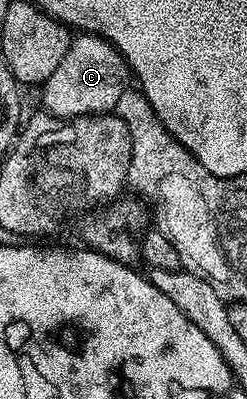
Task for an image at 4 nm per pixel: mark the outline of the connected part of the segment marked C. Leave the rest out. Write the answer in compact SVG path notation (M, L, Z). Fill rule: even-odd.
M78 33L72 39L67 48L67 56L59 60L59 68L51 72L51 76L40 87L41 102L46 111L54 118L82 118L84 114L108 114L116 111L119 104L119 96L130 85L131 71L125 58L105 38L99 38L96 34Z

